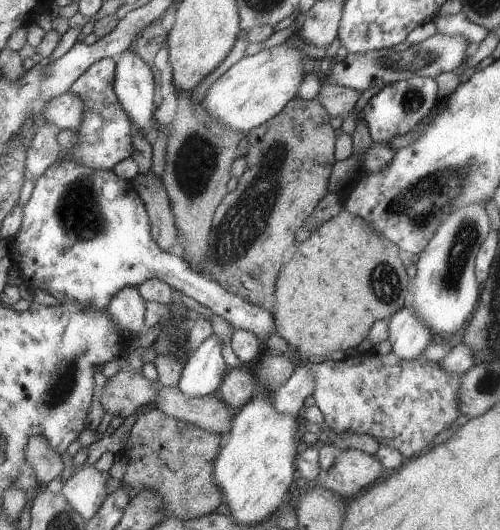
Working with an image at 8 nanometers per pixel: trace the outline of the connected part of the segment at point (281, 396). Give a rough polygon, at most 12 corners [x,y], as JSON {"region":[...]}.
{"region":[[302,364],[273,391],[273,409],[295,415],[313,391]]}

